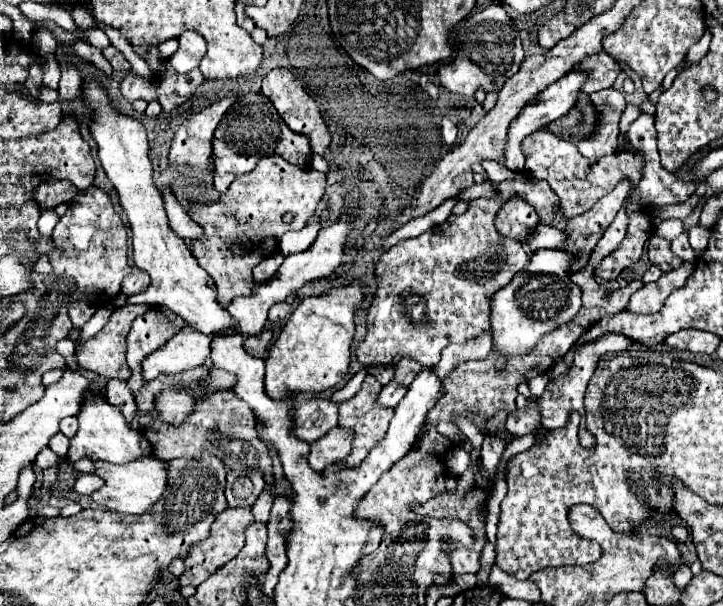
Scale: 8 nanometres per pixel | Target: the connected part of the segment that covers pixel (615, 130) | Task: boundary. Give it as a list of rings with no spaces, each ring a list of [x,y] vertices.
[[[608,88],[590,94],[590,100],[598,112],[596,130],[578,142],[578,150],[582,156],[596,160],[600,156],[608,156],[618,148],[619,122],[626,108],[626,100],[622,92]]]

